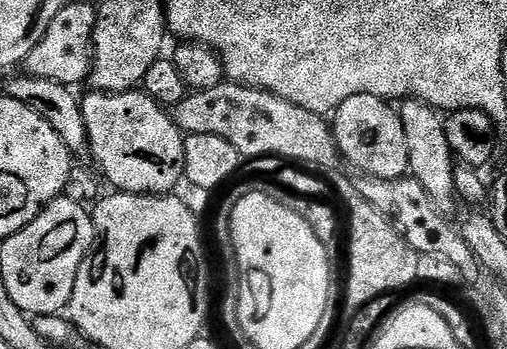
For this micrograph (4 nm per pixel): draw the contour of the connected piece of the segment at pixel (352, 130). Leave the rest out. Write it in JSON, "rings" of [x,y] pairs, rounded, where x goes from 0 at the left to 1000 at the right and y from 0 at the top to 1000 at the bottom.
{"rings":[[[736,272],[690,278],[690,289],[675,289],[675,301],[659,321],[651,361],[673,458],[704,479],[712,504],[736,513],[795,513],[807,499],[799,372],[787,315],[767,287]]]}

